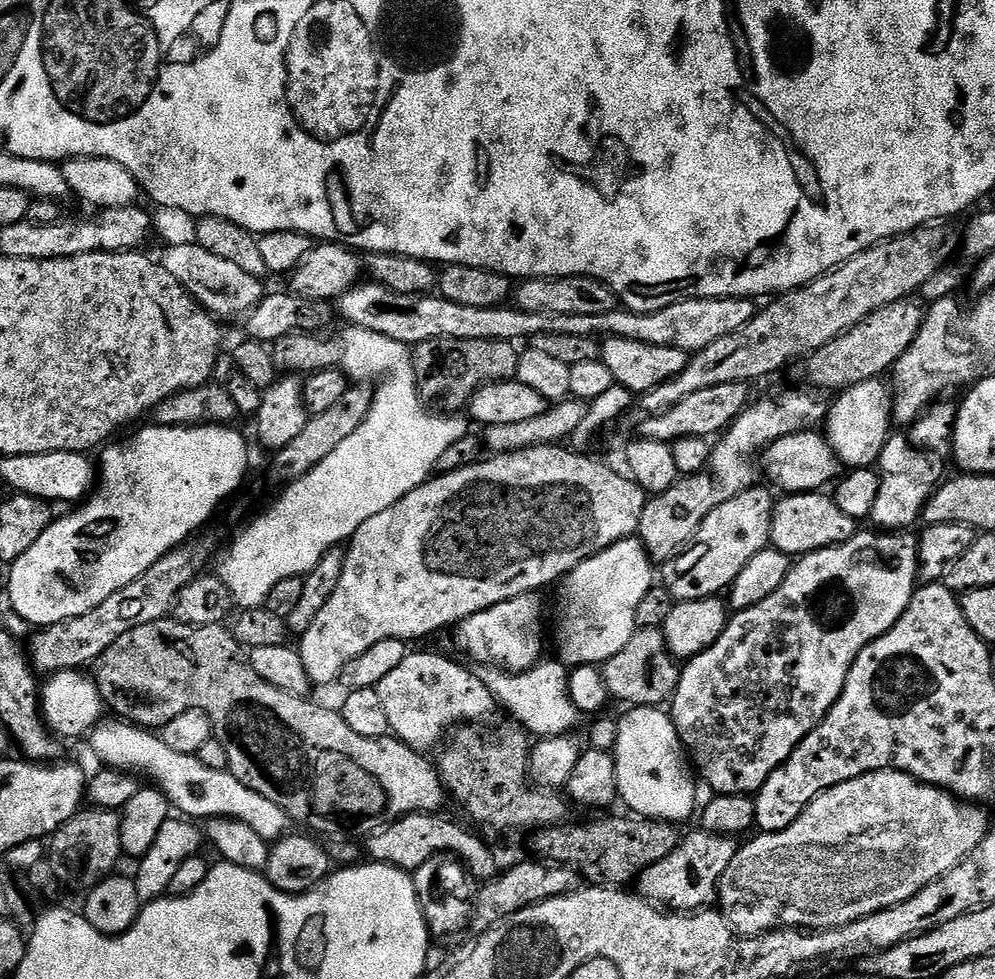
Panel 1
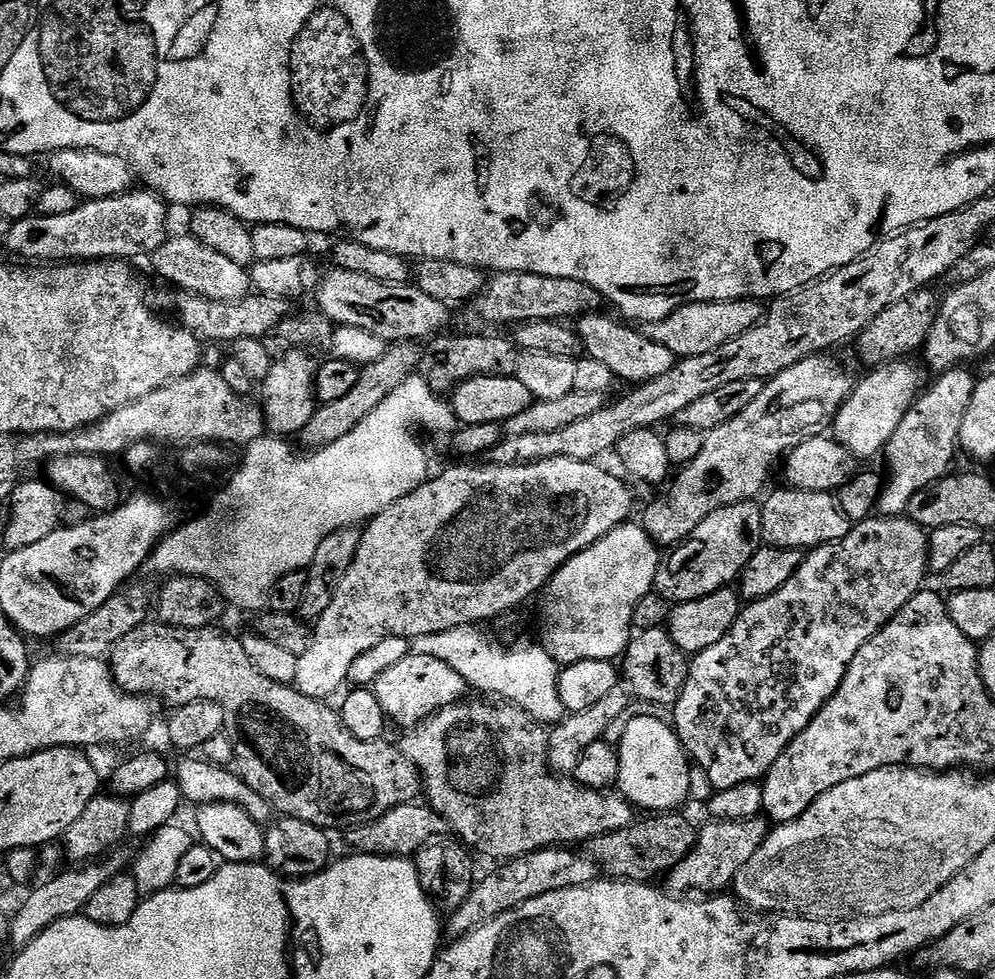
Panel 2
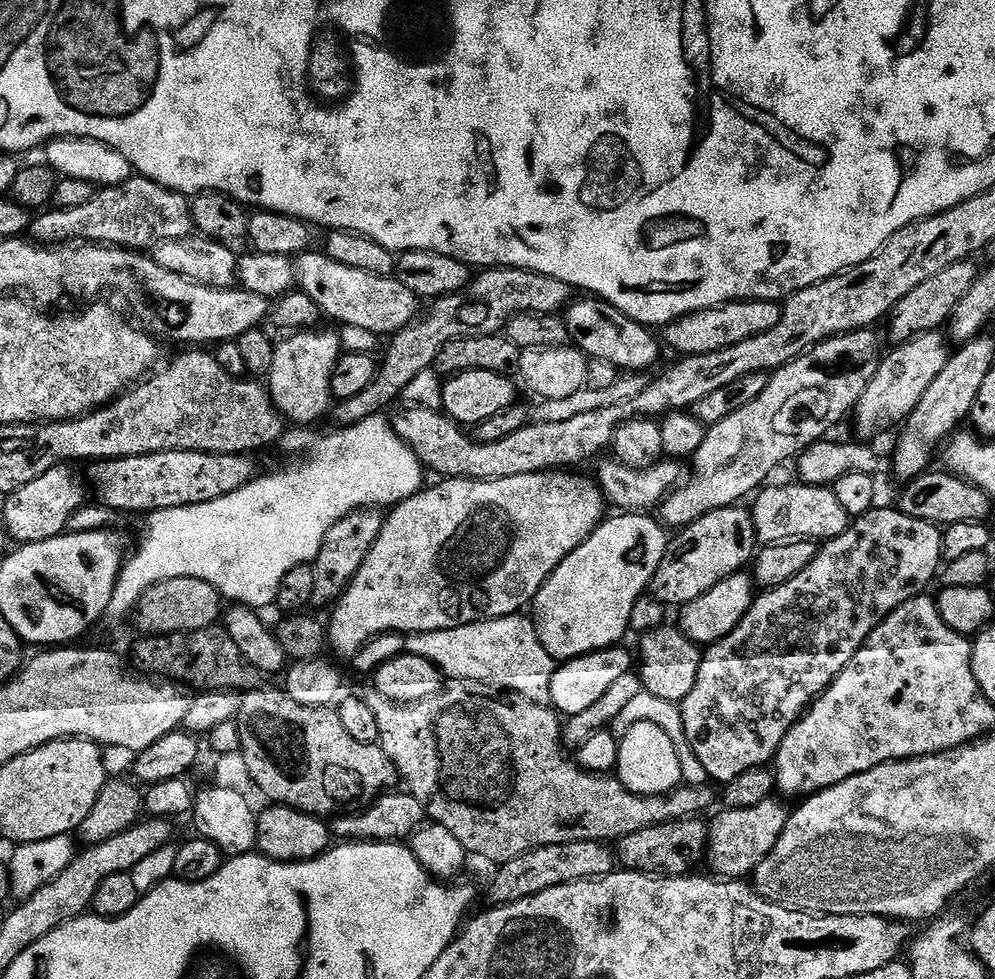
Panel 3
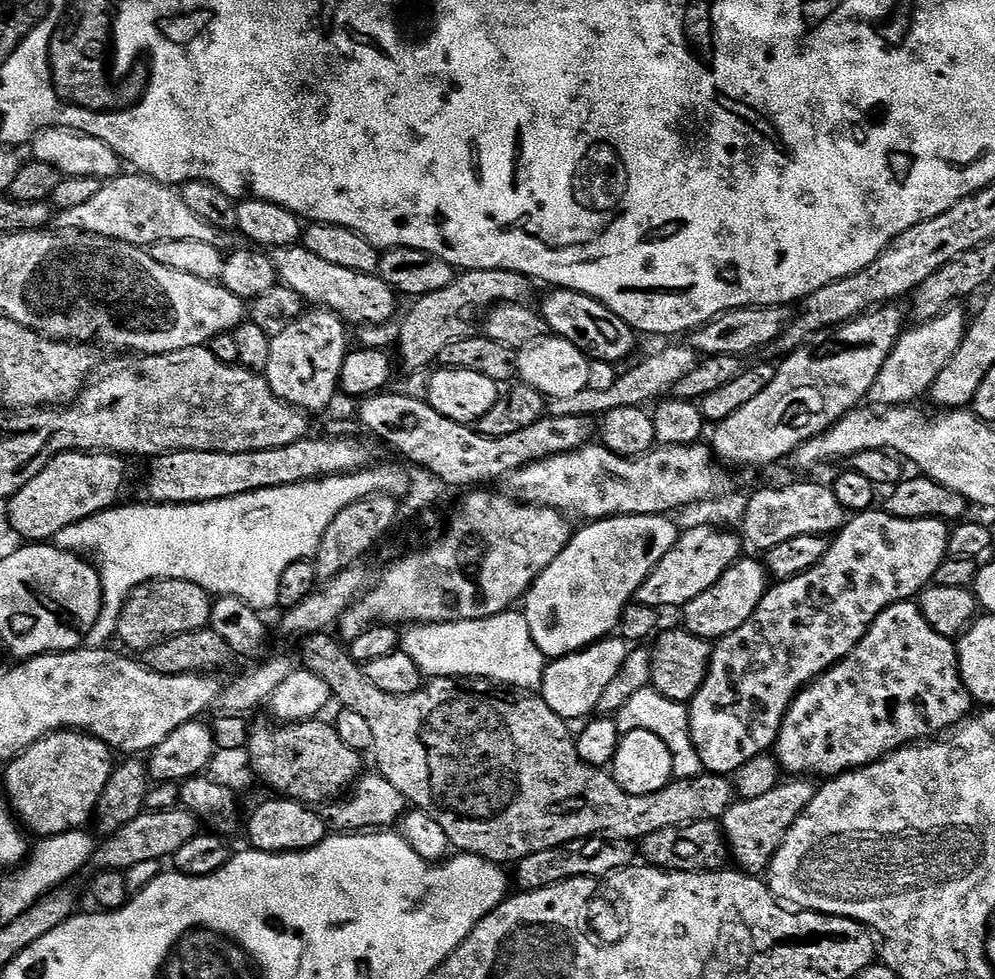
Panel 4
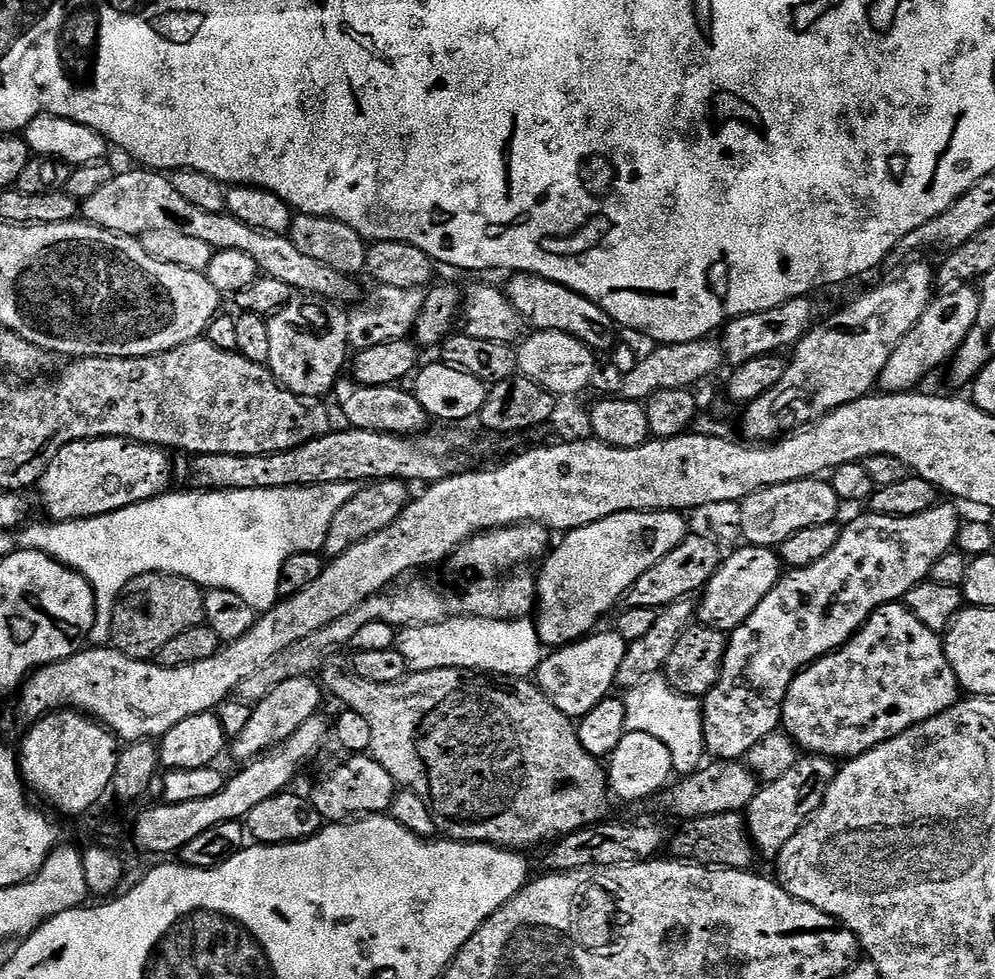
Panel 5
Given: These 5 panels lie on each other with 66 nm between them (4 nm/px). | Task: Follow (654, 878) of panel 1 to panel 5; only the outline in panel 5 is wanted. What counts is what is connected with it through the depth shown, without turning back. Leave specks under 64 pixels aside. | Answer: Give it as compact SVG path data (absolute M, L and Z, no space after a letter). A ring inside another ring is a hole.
M801 755L790 774L778 778L778 782L763 785L746 809L748 838L752 847L768 862L775 861L780 851L802 830L806 821L822 806L824 795L830 790L838 771L837 761L826 756Z

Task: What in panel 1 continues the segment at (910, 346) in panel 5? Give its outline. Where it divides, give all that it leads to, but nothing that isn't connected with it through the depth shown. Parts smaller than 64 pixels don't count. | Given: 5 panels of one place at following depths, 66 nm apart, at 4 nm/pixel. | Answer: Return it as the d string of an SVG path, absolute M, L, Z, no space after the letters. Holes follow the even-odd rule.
M881 379L867 380L852 388L843 389L835 401L831 401L826 417L826 435L834 454L838 454L841 465L849 469L872 468L880 459L885 443L891 435L894 420L894 396L889 385Z

